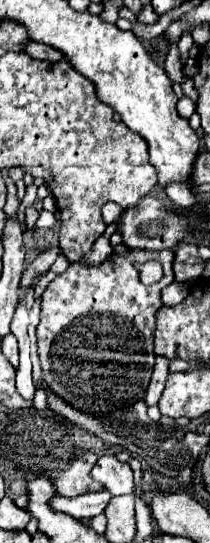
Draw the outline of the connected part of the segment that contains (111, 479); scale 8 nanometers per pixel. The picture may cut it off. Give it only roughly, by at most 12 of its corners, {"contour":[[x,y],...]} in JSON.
{"contour":[[100,456],[92,476],[112,494],[134,492],[132,468]]}

